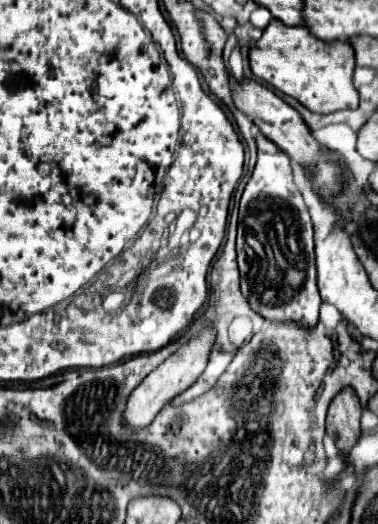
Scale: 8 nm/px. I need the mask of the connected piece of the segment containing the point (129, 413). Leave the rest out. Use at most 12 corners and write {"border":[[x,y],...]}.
{"border":[[212,324],[130,394],[126,422],[144,428],[204,372]]}

